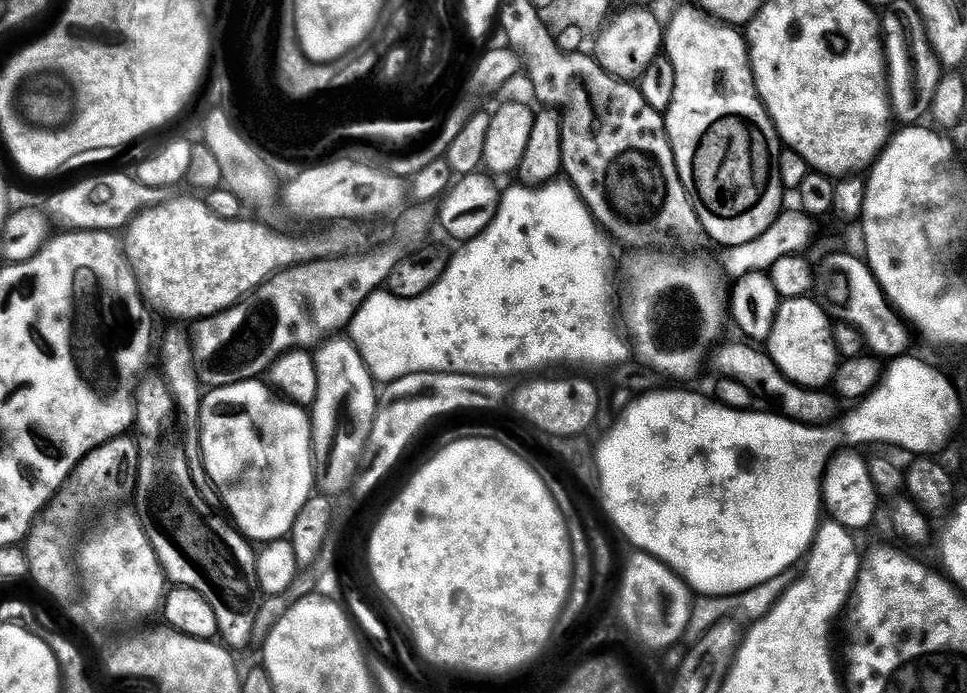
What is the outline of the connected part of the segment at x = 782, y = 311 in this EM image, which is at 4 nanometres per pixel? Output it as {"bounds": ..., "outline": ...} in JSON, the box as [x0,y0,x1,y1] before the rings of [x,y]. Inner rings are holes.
{"bounds":[766,298,838,389],"outline":[[[812,298],[784,300],[776,311],[772,333],[766,341],[767,351],[782,374],[804,388],[823,389],[833,383],[838,371],[834,324],[833,321],[828,321],[829,313],[825,312]]]}

